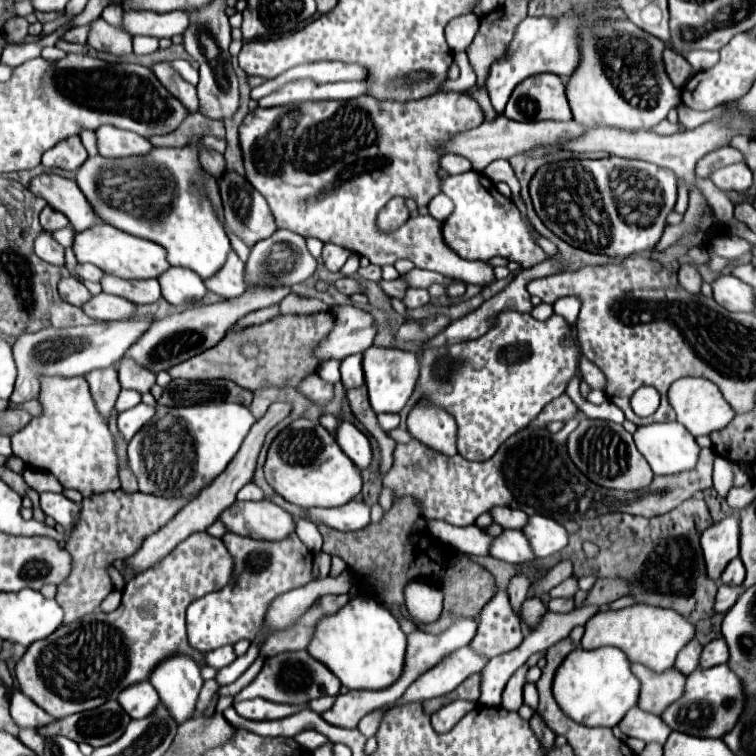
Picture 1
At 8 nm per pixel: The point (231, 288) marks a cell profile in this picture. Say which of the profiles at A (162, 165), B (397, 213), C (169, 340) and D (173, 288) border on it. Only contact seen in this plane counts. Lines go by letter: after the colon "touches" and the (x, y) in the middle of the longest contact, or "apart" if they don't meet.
A: touches (221, 268)
B: apart
C: touches (235, 296)
D: touches (206, 287)

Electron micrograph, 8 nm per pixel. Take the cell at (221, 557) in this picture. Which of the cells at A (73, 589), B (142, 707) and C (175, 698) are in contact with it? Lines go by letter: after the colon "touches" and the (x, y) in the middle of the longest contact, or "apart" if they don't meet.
A: touches (81, 616)
B: touches (131, 685)
C: touches (175, 655)

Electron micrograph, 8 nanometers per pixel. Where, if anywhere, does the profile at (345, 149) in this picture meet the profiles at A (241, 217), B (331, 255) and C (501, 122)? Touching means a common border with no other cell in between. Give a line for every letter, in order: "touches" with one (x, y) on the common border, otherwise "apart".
A: touches (264, 198)
B: touches (342, 245)
C: touches (462, 131)

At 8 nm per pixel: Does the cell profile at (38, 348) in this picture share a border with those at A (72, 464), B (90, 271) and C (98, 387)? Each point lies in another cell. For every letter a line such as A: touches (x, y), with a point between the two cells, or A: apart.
A: touches (55, 375)
B: apart
C: touches (99, 368)

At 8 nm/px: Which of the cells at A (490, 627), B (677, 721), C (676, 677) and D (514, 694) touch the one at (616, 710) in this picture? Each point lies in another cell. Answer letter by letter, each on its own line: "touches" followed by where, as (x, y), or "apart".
A: apart
B: apart
C: touches (638, 680)
D: apart

